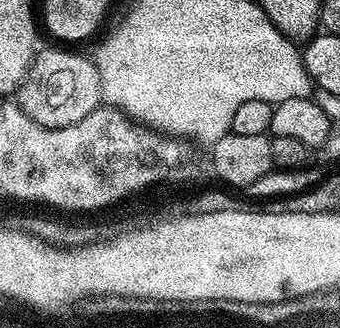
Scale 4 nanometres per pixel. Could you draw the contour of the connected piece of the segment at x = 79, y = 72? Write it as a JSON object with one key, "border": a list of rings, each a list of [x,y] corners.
{"border":[[[40,48],[27,72],[27,78],[17,90],[17,101],[22,109],[37,123],[46,129],[75,125],[85,115],[100,108],[103,101],[103,87],[99,66],[90,56],[82,57],[79,53],[70,53],[70,48]]]}

